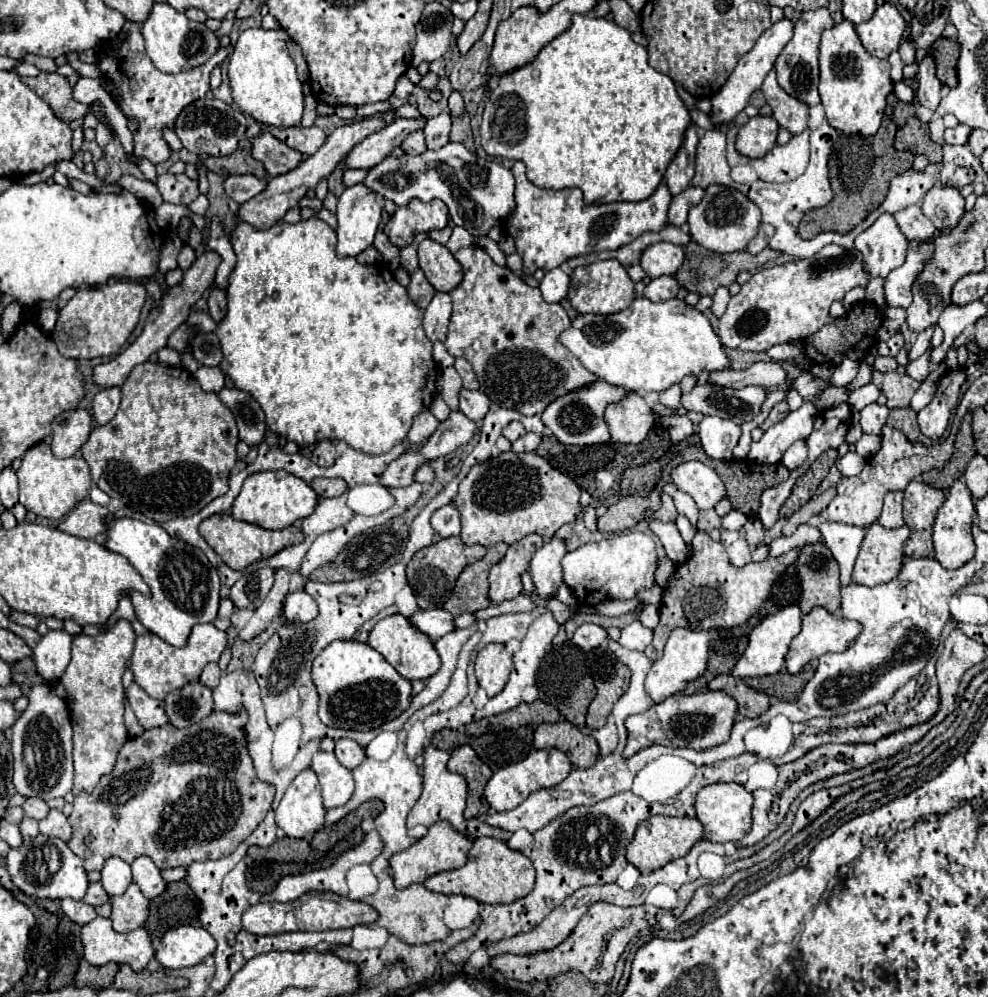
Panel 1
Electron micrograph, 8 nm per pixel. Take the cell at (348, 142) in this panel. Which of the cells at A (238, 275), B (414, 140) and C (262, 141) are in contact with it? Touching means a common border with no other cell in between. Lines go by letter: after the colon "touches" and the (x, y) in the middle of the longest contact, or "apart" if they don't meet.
A: touches (259, 228)
B: apart
C: touches (287, 171)

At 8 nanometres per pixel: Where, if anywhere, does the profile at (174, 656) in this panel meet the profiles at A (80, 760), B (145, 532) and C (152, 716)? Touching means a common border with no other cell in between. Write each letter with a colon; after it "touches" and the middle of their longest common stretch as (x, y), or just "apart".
A: touches (132, 650)
B: touches (187, 638)
C: touches (146, 691)

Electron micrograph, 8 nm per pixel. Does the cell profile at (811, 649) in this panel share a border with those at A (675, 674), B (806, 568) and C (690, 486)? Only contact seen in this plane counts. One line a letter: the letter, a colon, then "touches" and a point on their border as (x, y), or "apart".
A: apart
B: touches (821, 607)
C: apart

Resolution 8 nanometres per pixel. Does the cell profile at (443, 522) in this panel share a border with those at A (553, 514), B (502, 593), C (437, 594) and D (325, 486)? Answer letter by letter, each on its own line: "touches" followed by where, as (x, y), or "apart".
A: touches (459, 517)
B: apart
C: touches (447, 537)
D: apart

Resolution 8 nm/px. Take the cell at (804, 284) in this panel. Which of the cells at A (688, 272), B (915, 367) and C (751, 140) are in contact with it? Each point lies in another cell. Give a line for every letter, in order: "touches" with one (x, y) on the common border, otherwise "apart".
A: touches (759, 268)
B: apart
C: apart

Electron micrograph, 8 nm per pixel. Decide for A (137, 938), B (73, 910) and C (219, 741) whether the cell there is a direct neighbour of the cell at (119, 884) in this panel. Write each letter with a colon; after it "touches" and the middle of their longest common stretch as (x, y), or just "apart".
A: apart
B: apart
C: touches (114, 856)

